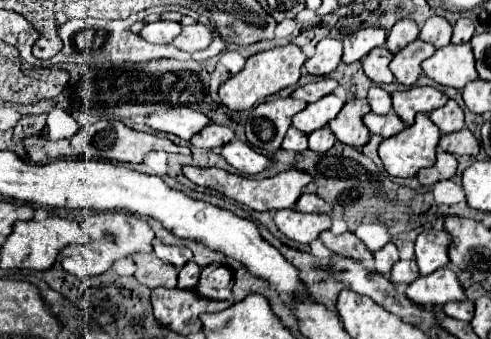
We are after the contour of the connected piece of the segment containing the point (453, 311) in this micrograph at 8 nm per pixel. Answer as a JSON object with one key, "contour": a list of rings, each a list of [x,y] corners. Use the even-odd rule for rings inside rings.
{"contour":[[[468,299],[460,301],[460,303],[446,303],[442,309],[448,317],[454,317],[458,321],[472,321],[472,317],[474,317],[474,303]]]}

